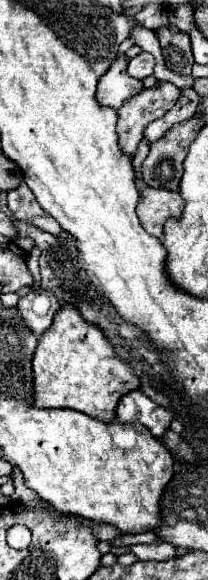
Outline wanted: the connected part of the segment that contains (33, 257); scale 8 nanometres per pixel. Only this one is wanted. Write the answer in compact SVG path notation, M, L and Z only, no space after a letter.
M34 247L32 251L28 255L27 259L27 267L29 271L31 272L33 278L34 278L34 284L31 288L31 290L37 290L39 288L39 285L41 285L41 276L40 276L40 268L39 268L39 256L40 251L37 247Z

